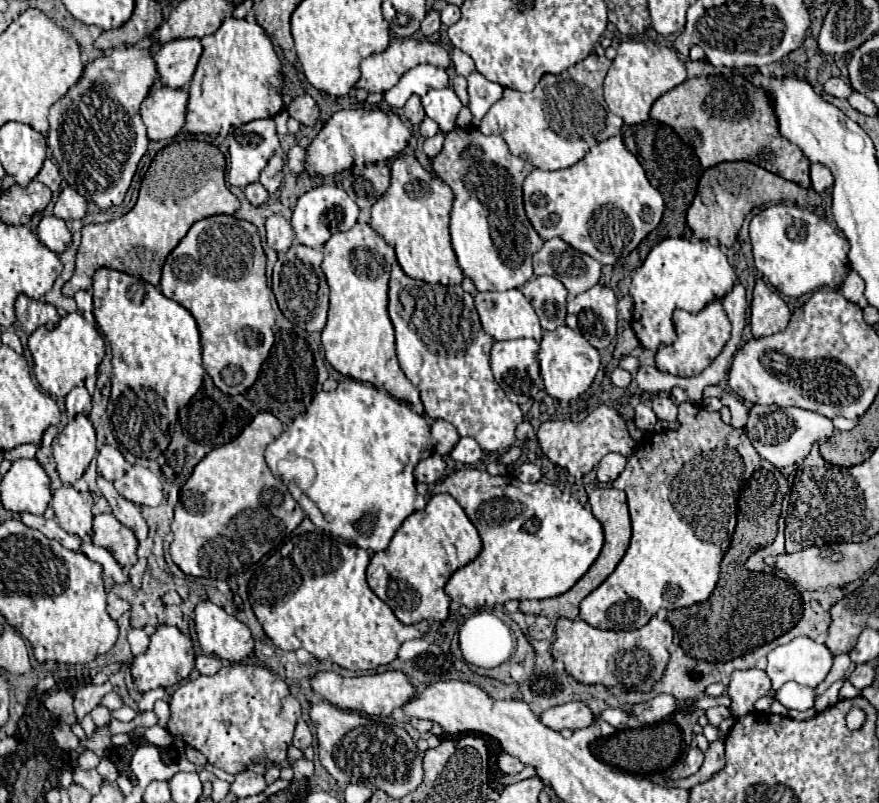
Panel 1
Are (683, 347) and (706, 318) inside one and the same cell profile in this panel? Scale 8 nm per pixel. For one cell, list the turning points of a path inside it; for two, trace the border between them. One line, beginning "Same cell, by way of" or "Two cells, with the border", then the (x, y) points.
Same cell, by way of (698, 332)

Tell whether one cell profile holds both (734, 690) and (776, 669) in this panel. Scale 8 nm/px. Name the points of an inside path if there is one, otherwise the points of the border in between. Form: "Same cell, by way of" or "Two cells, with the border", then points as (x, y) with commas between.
Two cells, with the border (756, 711), (756, 702), (769, 693), (772, 687), (771, 679), (769, 679), (764, 668)

